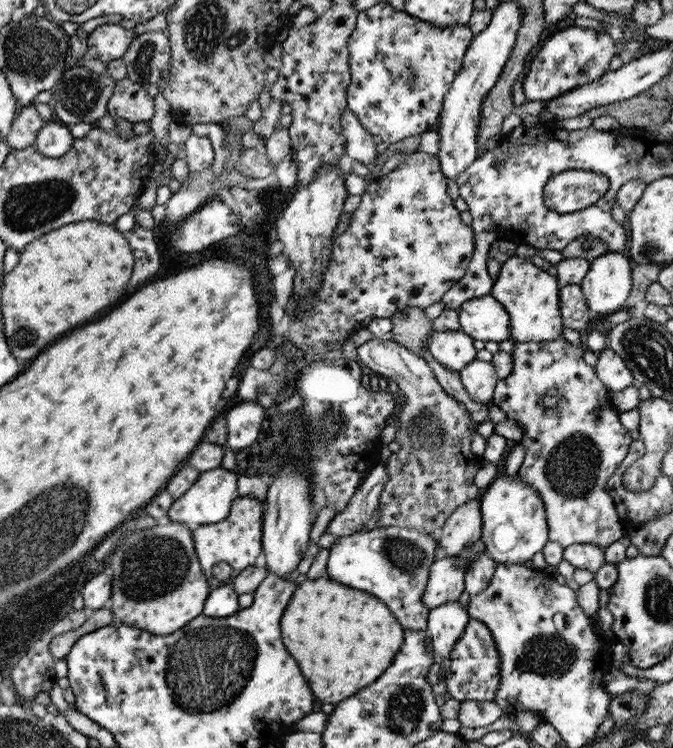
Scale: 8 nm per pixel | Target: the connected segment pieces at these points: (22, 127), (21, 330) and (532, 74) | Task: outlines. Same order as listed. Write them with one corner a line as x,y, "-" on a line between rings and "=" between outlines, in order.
32,105
24,107
17,114
13,128
8,134
6,143
10,150
24,150
28,146
35,145
36,137
45,124
42,116
=
86,220
58,228
58,232
48,232
20,250
22,264
16,264
12,271
5,274
1,290
3,331
20,368
30,366
30,362
40,355
40,350
54,344
56,338
62,338
66,332
94,320
100,312
120,300
135,263
128,241
114,225
=
577,27
555,29
542,38
527,66
522,89
528,101
550,101
582,85
596,80
609,69
610,61
617,55
617,44
608,33
592,28

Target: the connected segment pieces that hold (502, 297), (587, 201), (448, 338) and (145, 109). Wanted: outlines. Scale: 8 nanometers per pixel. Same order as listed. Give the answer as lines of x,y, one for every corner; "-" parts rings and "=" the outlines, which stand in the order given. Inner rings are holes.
510,256
502,263
498,278
491,288
491,295
506,309
510,319
510,340
512,342
544,342
562,337
563,320
560,314
560,295
558,279
540,267
536,267
526,257
=
564,170
552,175
543,186
548,210
569,214
596,204
609,189
607,176
591,170
=
462,330
433,331
426,344
426,350
434,359
454,372
460,372
476,360
474,339
=
125,77
115,82
107,112
116,120
121,118
128,122
150,122
154,116
154,102
142,84
136,84

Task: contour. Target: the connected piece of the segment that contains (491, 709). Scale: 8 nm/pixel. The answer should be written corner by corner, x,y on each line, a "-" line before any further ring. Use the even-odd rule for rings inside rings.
464,700
461,702
458,720
466,728
482,728
494,724
498,718
507,715
502,707
494,702
480,702
478,700

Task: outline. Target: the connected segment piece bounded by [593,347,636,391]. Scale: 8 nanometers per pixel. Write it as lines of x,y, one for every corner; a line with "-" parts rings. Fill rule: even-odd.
608,347
598,353
598,362
593,368
597,377
610,391
619,391
636,383
621,356

